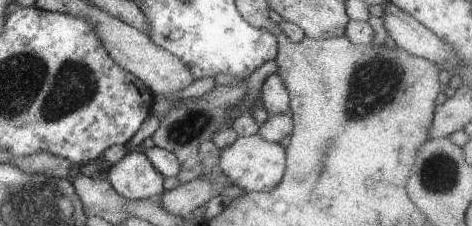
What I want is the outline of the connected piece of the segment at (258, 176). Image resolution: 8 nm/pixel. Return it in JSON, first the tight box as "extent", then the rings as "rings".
{"extent":[217,134,286,192],"rings":[[[259,134],[239,137],[233,144],[221,150],[217,169],[223,171],[233,185],[238,185],[247,192],[272,191],[283,178],[286,167],[285,148],[280,142],[266,141]]]}

